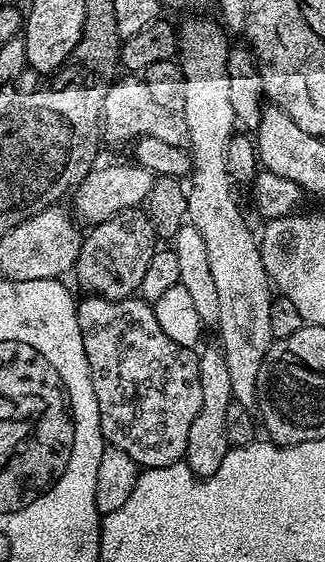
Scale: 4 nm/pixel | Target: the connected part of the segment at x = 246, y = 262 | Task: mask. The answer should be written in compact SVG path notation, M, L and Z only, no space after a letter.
M199 16L188 17L191 19L177 30L177 54L181 59L187 89L185 108L181 113L189 132L187 146L193 159L195 178L195 187L187 190L186 221L197 228L197 232L201 232L209 255L209 265L221 304L217 342L229 367L231 397L251 408L255 406L257 396L257 376L273 341L269 328L273 287L261 260L256 231L251 231L250 224L239 211L239 202L235 199L236 187L227 170L229 140L237 132L229 93L229 34L218 21L215 23L207 18L195 17Z

